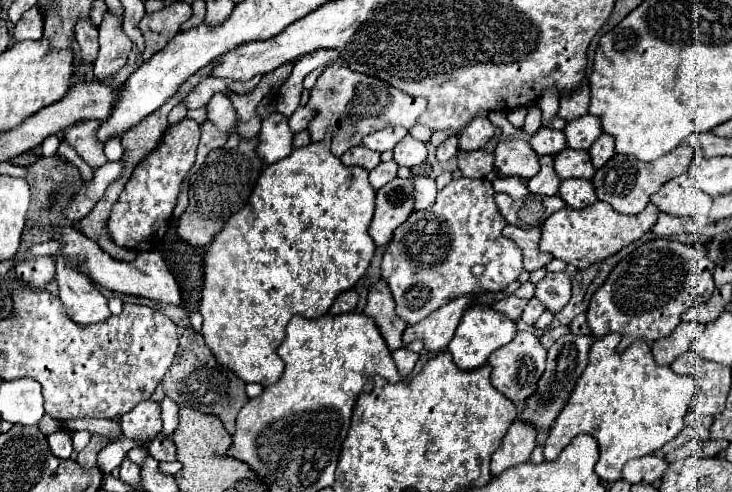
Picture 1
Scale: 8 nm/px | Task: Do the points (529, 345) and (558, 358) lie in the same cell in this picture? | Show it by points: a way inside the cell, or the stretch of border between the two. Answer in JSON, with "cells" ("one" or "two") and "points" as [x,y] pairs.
{"cells":"two","points":[[524,404],[537,390],[537,385],[546,367],[548,350]]}

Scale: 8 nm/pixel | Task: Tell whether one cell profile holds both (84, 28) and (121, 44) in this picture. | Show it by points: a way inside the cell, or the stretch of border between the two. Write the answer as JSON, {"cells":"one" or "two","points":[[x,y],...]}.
{"cells":"two","points":[[94,64],[95,59],[97,58],[97,53],[100,49],[100,45],[98,42],[97,26]]}

